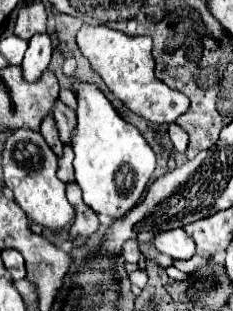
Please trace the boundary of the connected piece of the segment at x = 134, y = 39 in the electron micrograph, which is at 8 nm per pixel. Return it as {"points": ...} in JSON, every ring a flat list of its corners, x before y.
{"points":[[84,24,78,32,78,46,88,58,90,68,100,74,108,90,126,104,128,110,150,120,154,124,170,124,190,106,186,94,168,88,154,76,154,58,152,58,152,38,148,36,126,36,108,26,88,26]]}

